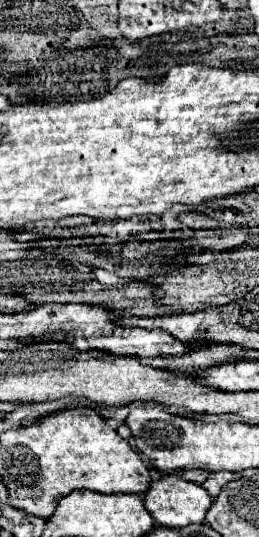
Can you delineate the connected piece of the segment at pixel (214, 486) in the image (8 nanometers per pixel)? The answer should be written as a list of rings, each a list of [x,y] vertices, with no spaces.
[[[211,473],[209,475],[209,479],[203,483],[203,487],[207,489],[207,493],[211,495],[211,499],[215,499],[219,493],[221,493],[221,487],[227,483],[227,481],[223,481],[227,475],[223,475],[223,473]]]

